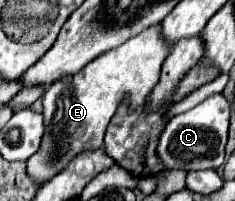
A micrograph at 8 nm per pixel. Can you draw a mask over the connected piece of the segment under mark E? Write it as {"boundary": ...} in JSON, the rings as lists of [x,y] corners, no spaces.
{"boundary":[[[158,23],[140,31],[134,39],[122,43],[122,47],[106,51],[106,55],[94,59],[94,63],[88,63],[76,75],[52,83],[42,97],[46,133],[38,153],[28,159],[28,175],[38,183],[44,183],[60,173],[80,151],[102,147],[106,127],[124,95],[128,95],[134,105],[142,105],[158,83],[160,69],[168,53],[170,41],[162,35],[162,25]]]}

